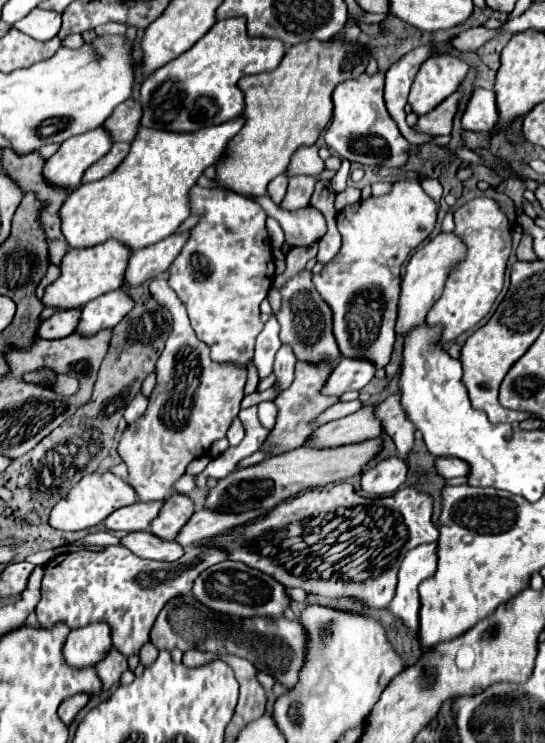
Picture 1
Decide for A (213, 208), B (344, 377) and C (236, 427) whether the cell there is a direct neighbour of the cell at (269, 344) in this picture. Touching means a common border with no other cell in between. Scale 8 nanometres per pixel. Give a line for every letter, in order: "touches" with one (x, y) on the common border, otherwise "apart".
A: touches (255, 341)
B: apart
C: apart

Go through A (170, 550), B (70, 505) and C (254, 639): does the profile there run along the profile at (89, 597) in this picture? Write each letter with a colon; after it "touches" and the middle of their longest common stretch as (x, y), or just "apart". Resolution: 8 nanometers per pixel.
A: touches (149, 558)
B: apart
C: touches (162, 608)

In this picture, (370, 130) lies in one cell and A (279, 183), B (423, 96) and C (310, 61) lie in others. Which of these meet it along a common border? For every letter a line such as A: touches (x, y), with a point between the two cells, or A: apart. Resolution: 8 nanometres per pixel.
A: apart
B: apart
C: touches (332, 93)

